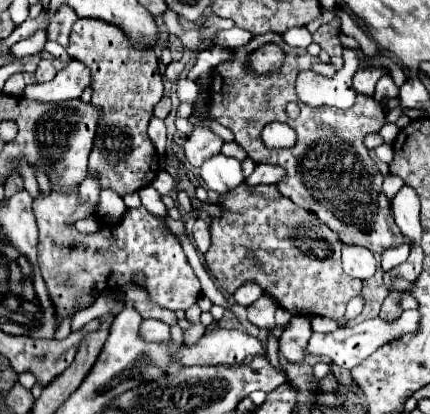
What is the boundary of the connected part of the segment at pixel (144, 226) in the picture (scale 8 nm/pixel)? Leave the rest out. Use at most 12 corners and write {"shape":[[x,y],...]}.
{"shape":[[75,195],[33,201],[39,267],[59,321],[79,293],[147,275],[185,311],[201,285],[145,207],[83,235]]}

